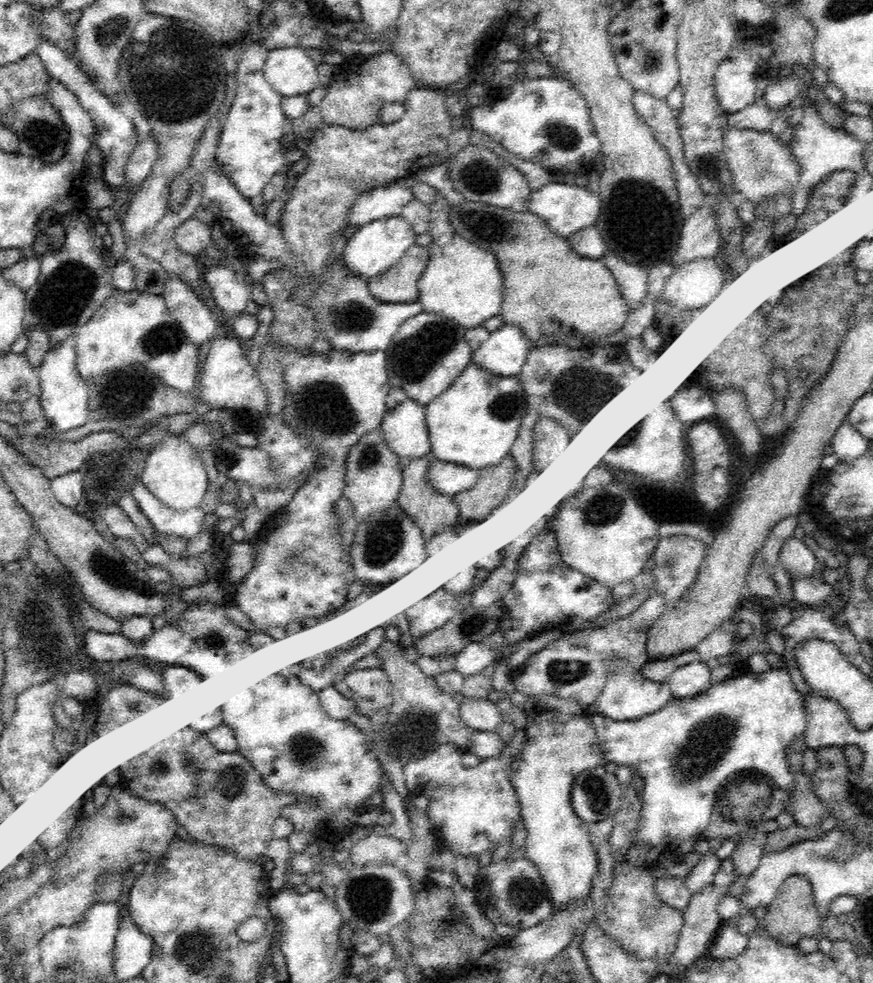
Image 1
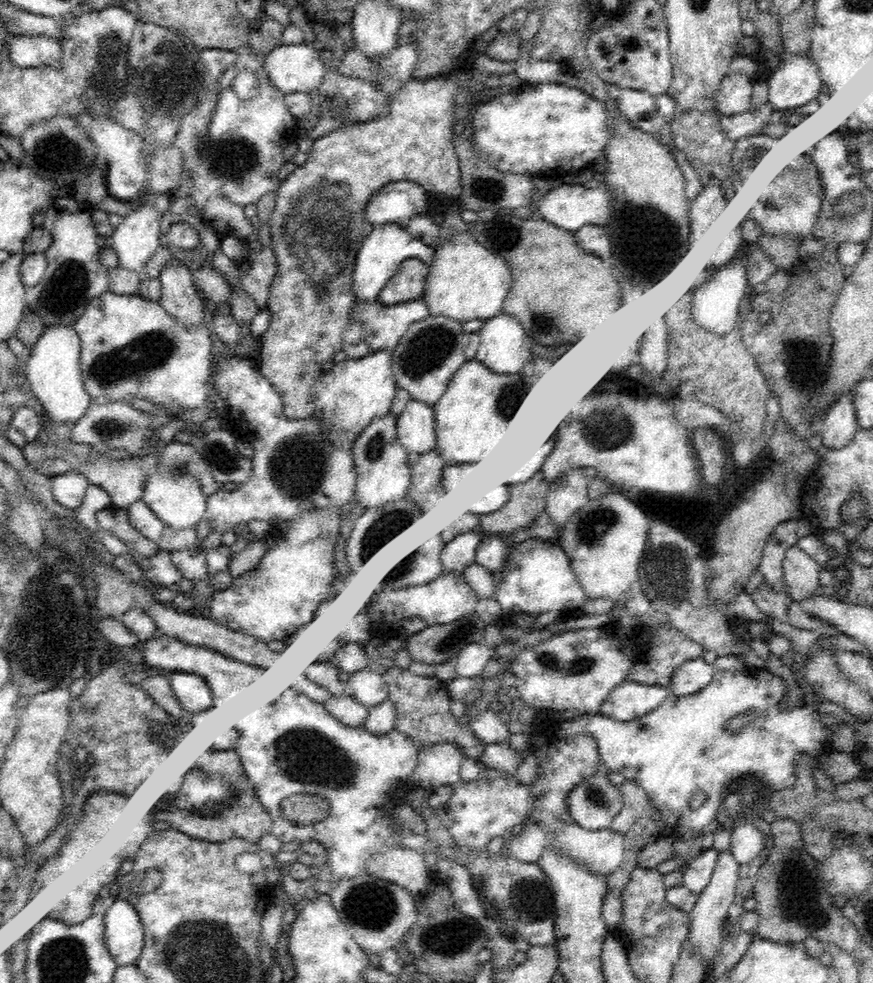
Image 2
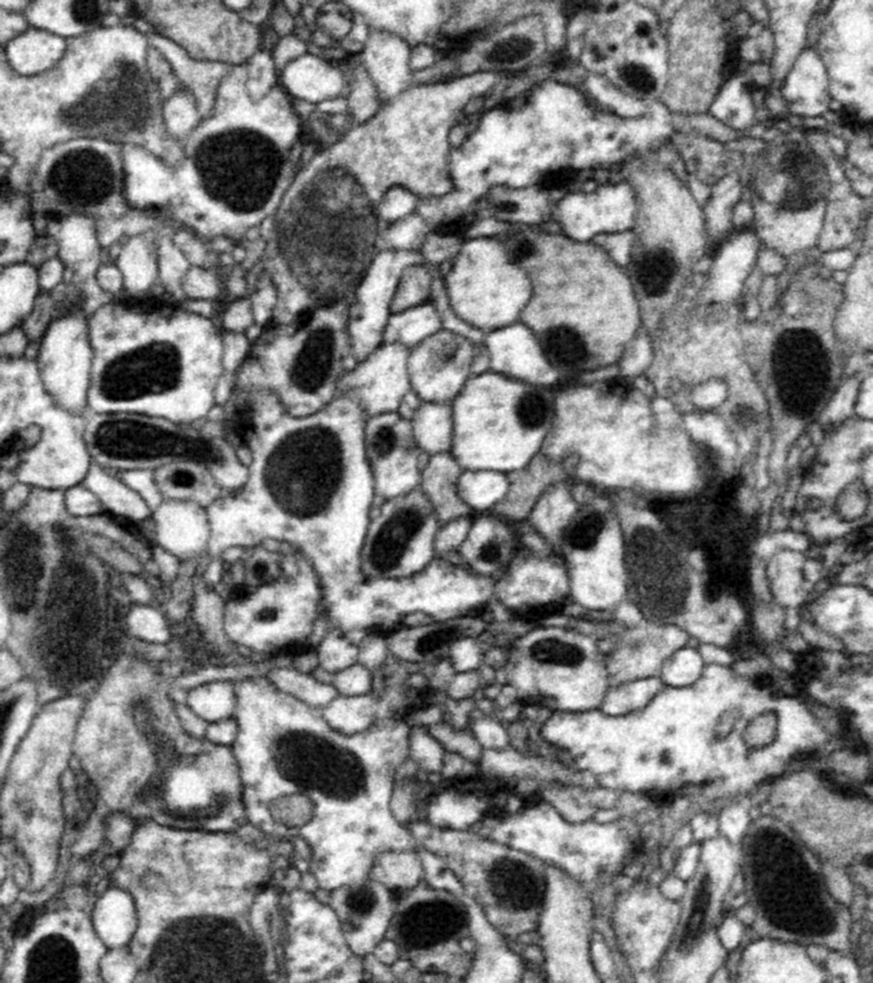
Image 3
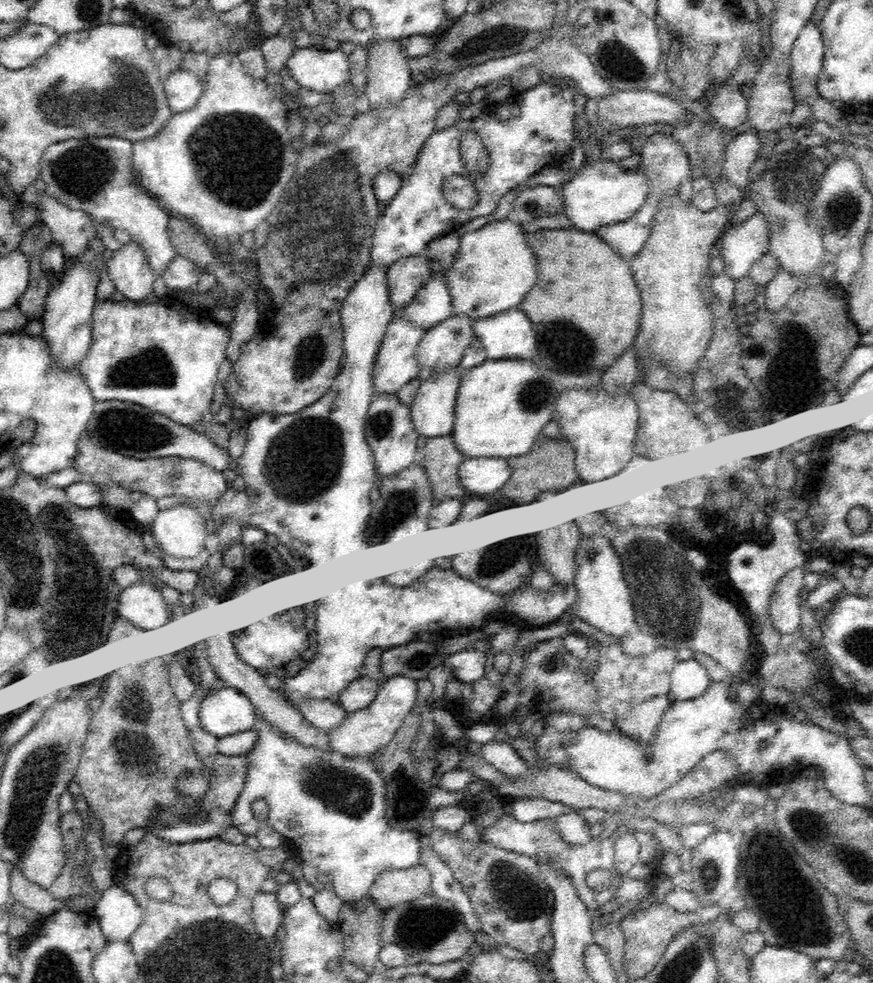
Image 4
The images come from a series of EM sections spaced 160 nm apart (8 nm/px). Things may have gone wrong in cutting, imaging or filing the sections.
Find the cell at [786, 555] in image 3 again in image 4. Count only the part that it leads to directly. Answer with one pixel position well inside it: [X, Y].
[785, 606]

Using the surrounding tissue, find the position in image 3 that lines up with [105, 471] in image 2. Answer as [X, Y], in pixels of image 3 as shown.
[113, 479]

